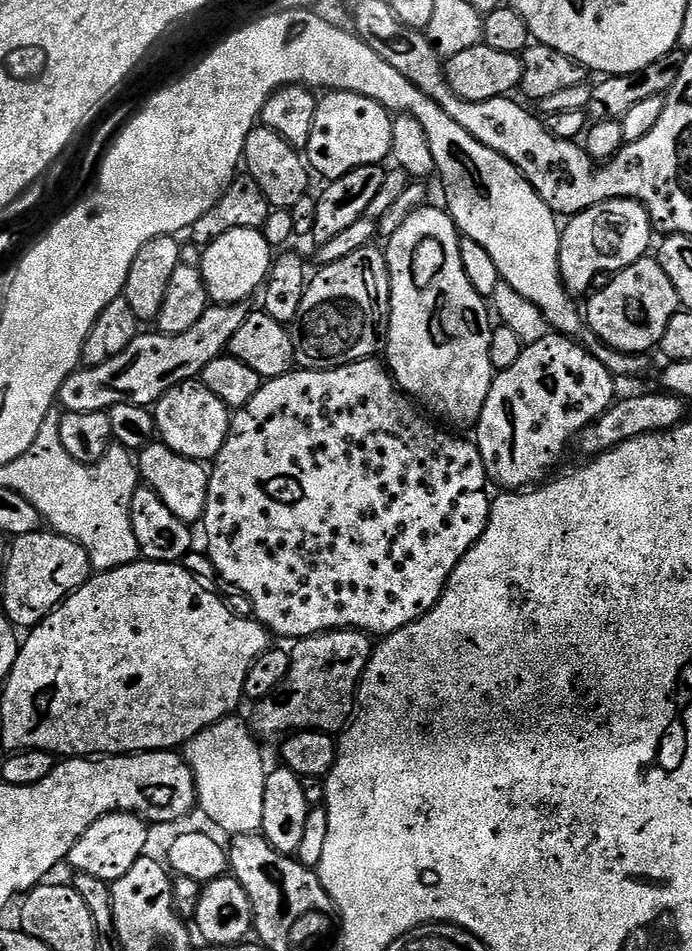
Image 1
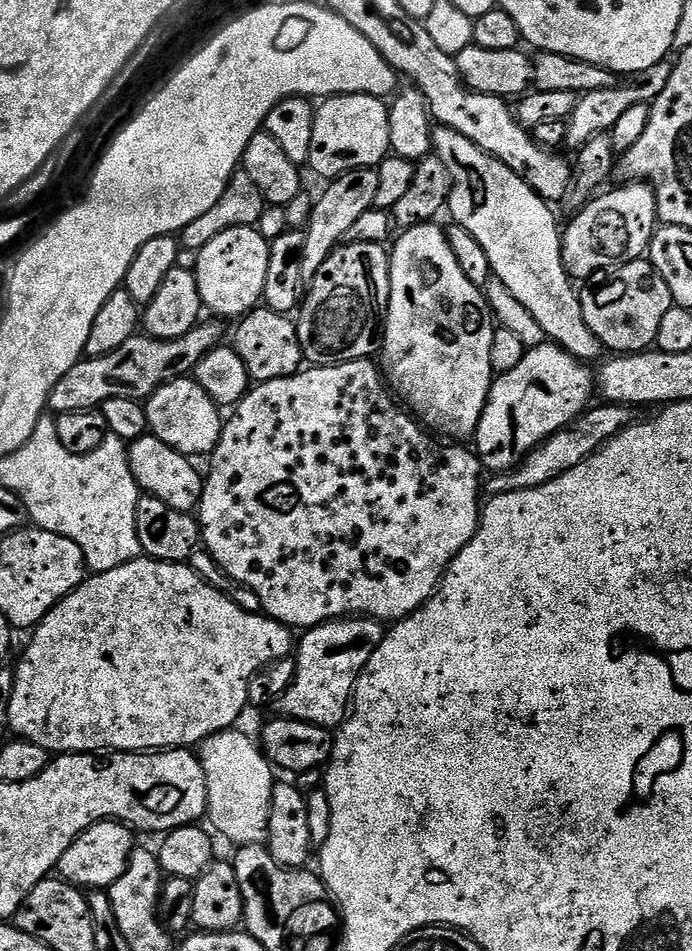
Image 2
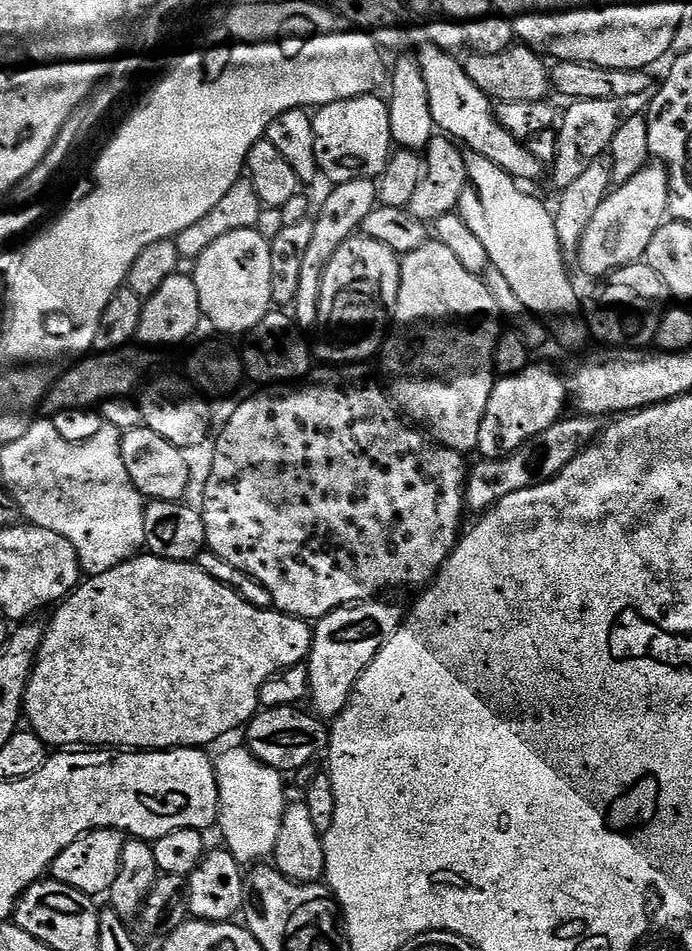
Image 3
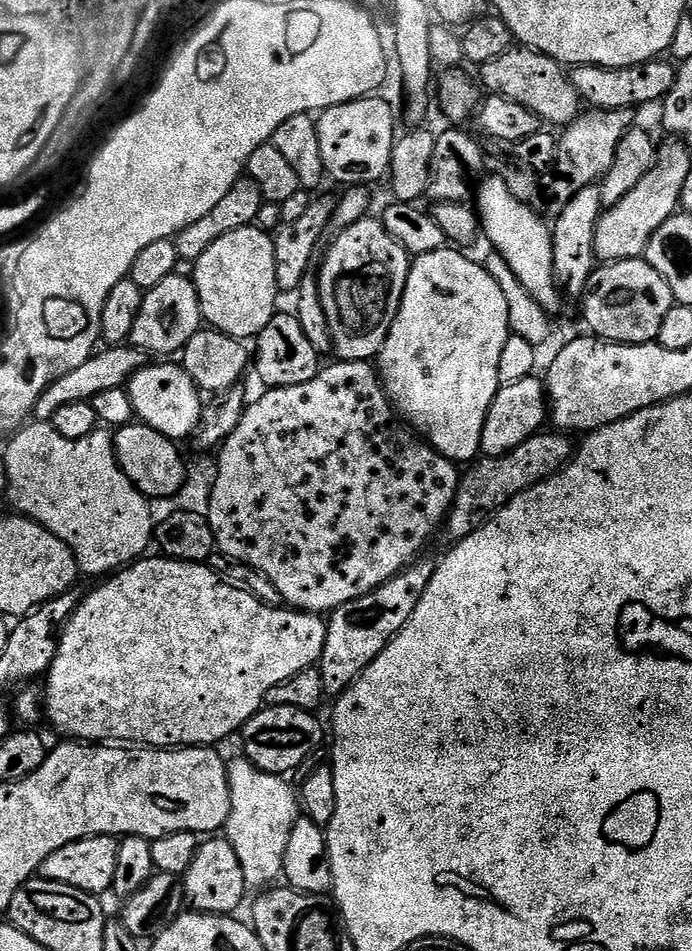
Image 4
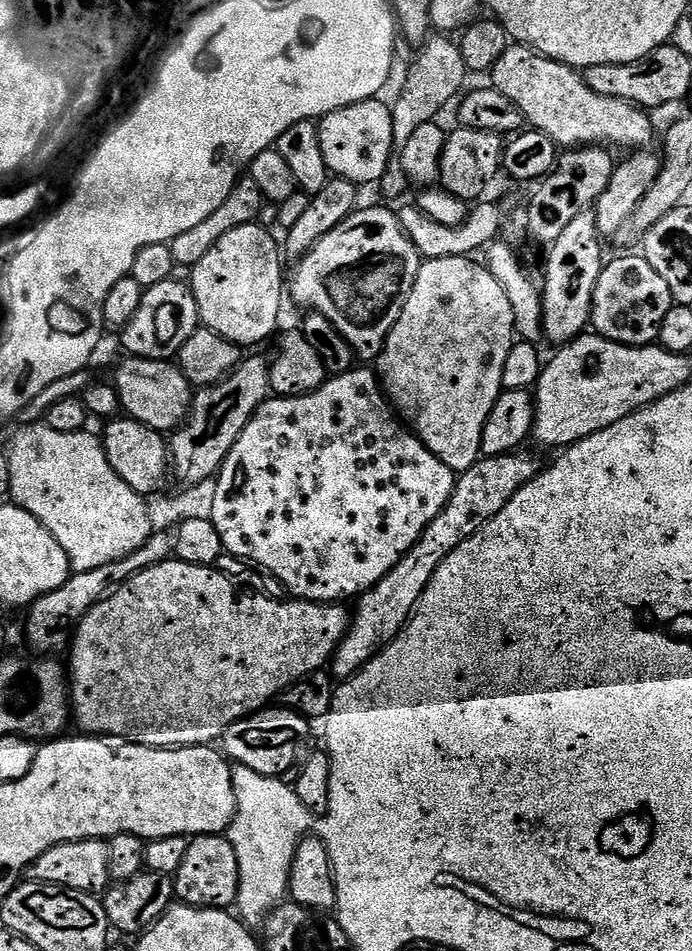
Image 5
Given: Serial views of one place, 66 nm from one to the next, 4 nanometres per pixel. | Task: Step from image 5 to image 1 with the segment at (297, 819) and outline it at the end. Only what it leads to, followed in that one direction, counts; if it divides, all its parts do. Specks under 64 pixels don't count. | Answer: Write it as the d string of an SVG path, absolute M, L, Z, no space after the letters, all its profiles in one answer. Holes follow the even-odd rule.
M236 714L226 716L217 724L202 730L193 740L183 745L182 755L191 766L196 779L199 811L204 811L227 834L259 833L262 829L262 802L266 798L266 767L264 768L264 756L256 745L257 737L250 731L249 725L245 721L244 725L238 717Z

